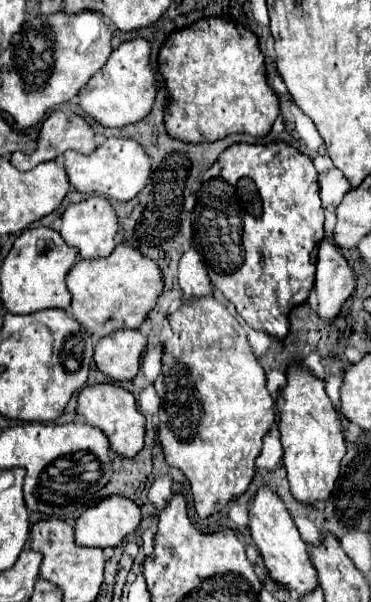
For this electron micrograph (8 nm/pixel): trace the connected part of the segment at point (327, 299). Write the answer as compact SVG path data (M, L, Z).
M329 238L319 240L317 244L317 274L315 274L315 288L319 300L319 316L323 320L333 320L341 304L351 296L355 286L353 270L349 268L345 256L339 252L337 244Z

